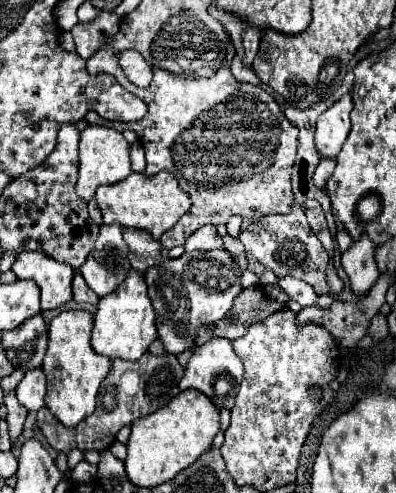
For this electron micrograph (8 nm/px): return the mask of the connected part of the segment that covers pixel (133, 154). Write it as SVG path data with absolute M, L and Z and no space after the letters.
M140 141L132 143L132 151L130 151L130 159L132 159L132 171L142 173L146 167L146 157L144 157L144 149L140 145Z

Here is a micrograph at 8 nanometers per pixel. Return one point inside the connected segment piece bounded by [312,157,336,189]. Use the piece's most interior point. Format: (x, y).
(325, 168)

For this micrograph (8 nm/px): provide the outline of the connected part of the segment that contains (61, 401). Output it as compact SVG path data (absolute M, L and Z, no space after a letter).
M62 311L50 321L50 327L48 327L48 335L50 335L48 351L42 363L42 369L48 381L46 407L66 427L74 427L84 417L94 413L98 389L112 367L112 361L108 357L94 353L94 349L90 347L92 321L94 319L88 311Z

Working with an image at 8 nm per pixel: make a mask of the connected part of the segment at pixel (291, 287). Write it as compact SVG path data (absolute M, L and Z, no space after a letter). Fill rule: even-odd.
M278 277L278 287L282 291L286 291L294 301L298 301L302 307L308 307L308 305L314 305L318 295L314 293L314 289L300 281L300 279L294 279L294 277Z

